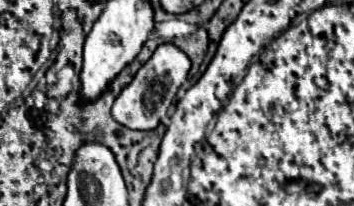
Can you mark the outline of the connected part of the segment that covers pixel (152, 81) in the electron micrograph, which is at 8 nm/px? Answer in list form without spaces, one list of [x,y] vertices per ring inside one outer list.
[[[165,43],[157,47],[153,57],[139,69],[139,73],[133,77],[133,81],[121,91],[121,95],[113,103],[113,119],[133,131],[151,131],[155,129],[161,119],[167,115],[167,109],[177,93],[177,89],[183,85],[189,73],[189,57],[177,49],[171,43]]]

